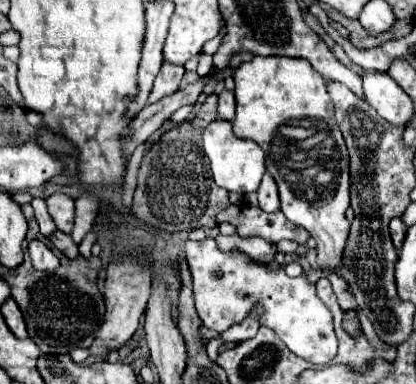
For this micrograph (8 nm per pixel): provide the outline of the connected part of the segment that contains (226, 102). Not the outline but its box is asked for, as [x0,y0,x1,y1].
[219,91,235,121]

